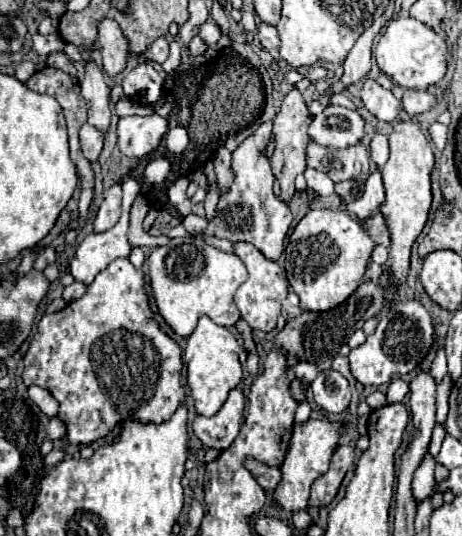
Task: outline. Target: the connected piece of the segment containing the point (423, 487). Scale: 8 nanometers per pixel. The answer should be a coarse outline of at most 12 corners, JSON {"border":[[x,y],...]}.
{"border":[[427,453],[413,479],[413,495],[427,499],[435,487],[435,461]]}

